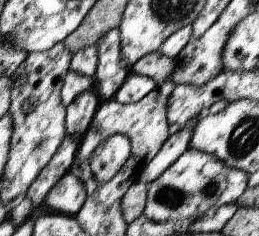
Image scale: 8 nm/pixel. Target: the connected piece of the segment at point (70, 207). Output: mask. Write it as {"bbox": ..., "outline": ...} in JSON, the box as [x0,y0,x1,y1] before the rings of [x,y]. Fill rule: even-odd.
{"bbox":[45,172,88,215],"outline":[[[66,172],[50,190],[45,204],[65,215],[77,215],[88,203],[85,183],[70,172]]]}

